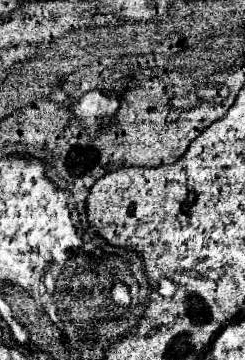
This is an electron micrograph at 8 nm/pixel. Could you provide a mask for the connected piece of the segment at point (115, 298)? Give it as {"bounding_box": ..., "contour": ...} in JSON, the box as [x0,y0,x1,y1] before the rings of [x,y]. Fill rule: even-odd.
{"bounding_box":[111,281,131,307],"contour":[[[115,281],[115,285],[111,287],[111,301],[117,307],[129,307],[131,305],[131,295],[129,295],[129,287],[123,281]]]}

